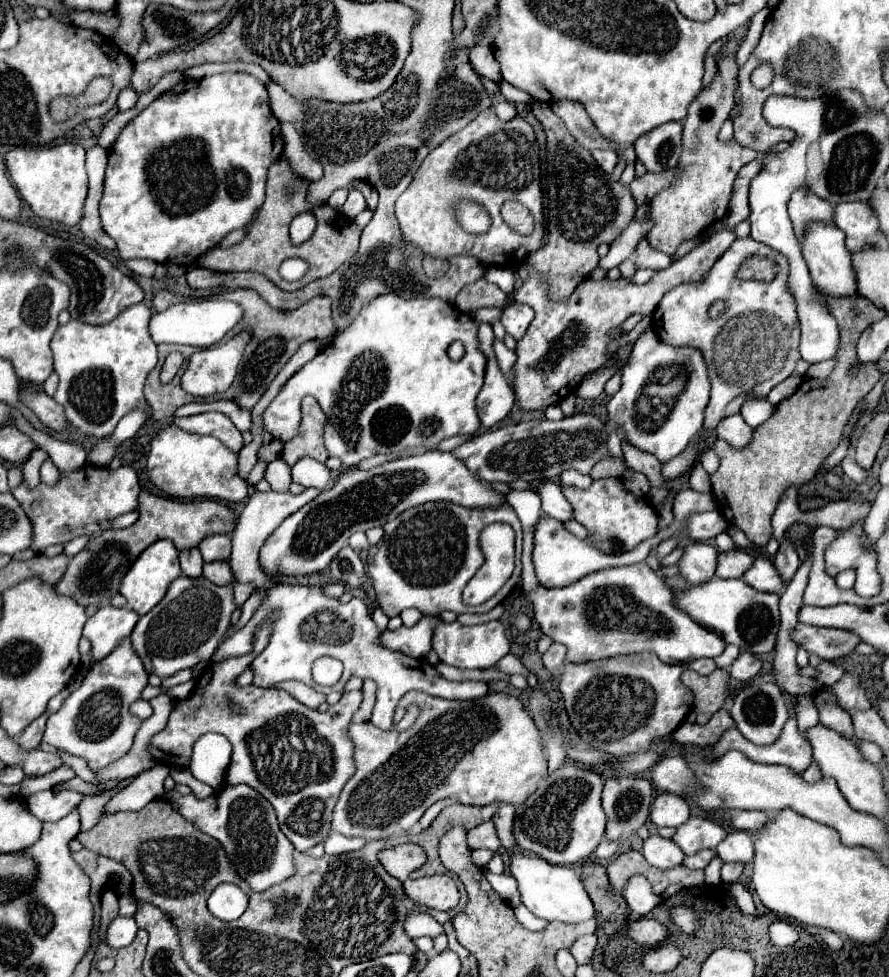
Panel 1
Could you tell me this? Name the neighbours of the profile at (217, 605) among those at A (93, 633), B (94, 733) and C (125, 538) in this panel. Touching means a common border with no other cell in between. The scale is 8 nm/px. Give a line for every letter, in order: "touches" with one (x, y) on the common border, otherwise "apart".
A: touches (134, 626)
B: touches (138, 656)
C: apart

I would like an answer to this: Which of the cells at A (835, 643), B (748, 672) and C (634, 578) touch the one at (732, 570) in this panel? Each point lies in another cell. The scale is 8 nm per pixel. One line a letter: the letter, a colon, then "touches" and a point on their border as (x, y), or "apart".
A: apart
B: apart
C: apart

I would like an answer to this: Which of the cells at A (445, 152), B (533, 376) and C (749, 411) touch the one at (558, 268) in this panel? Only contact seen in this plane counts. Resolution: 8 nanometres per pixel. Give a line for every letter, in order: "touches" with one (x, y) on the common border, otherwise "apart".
A: touches (543, 212)
B: touches (547, 287)
C: apart

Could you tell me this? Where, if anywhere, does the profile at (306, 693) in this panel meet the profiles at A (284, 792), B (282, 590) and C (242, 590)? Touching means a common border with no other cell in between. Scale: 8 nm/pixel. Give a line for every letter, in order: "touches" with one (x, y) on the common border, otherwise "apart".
A: touches (297, 699)
B: touches (304, 683)
C: apart

